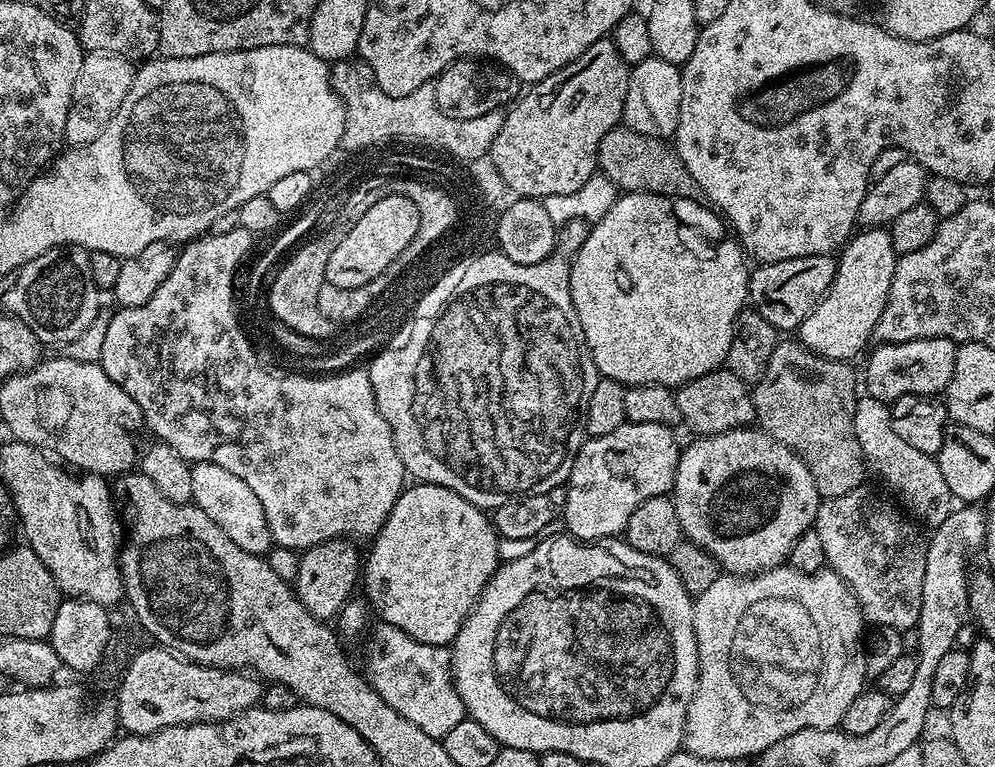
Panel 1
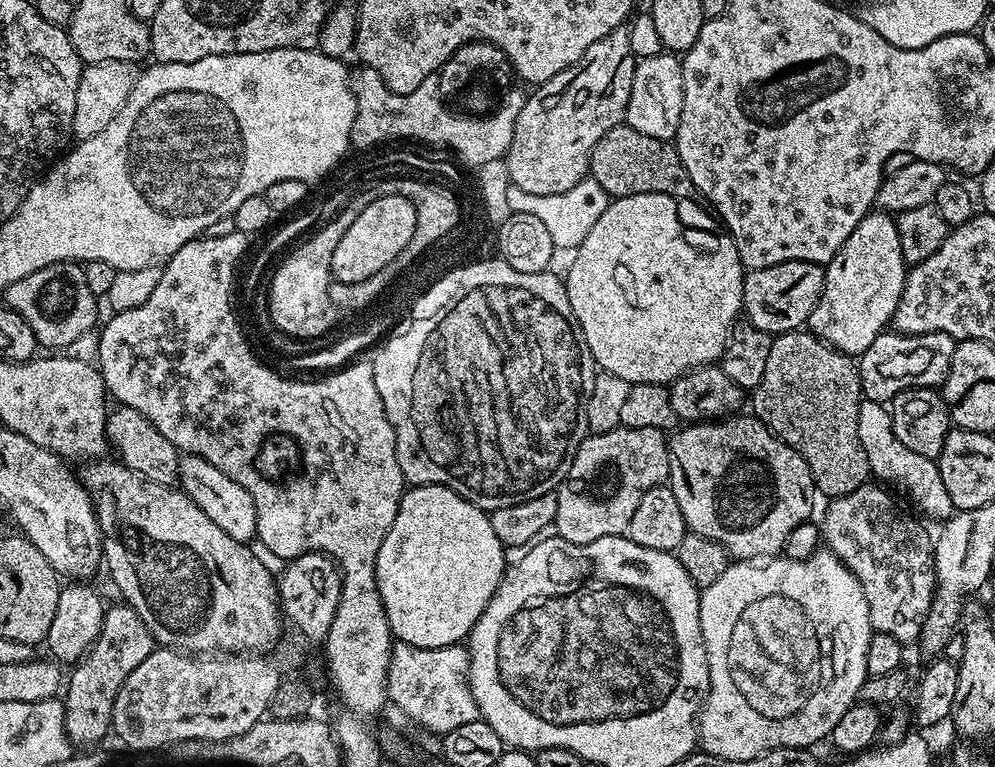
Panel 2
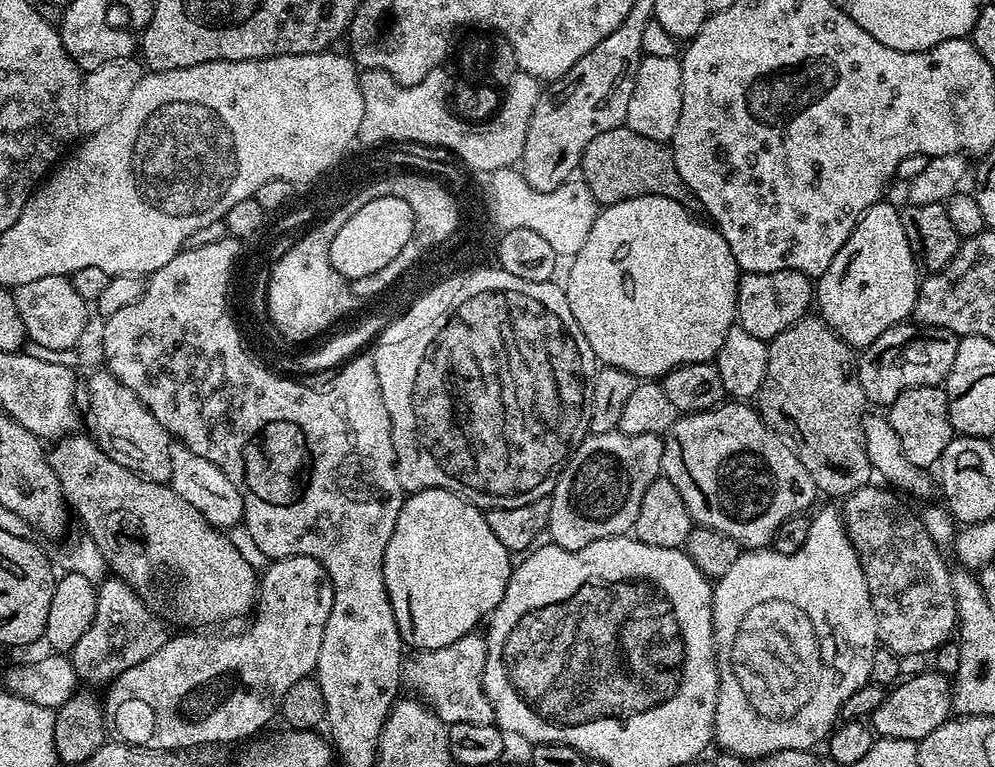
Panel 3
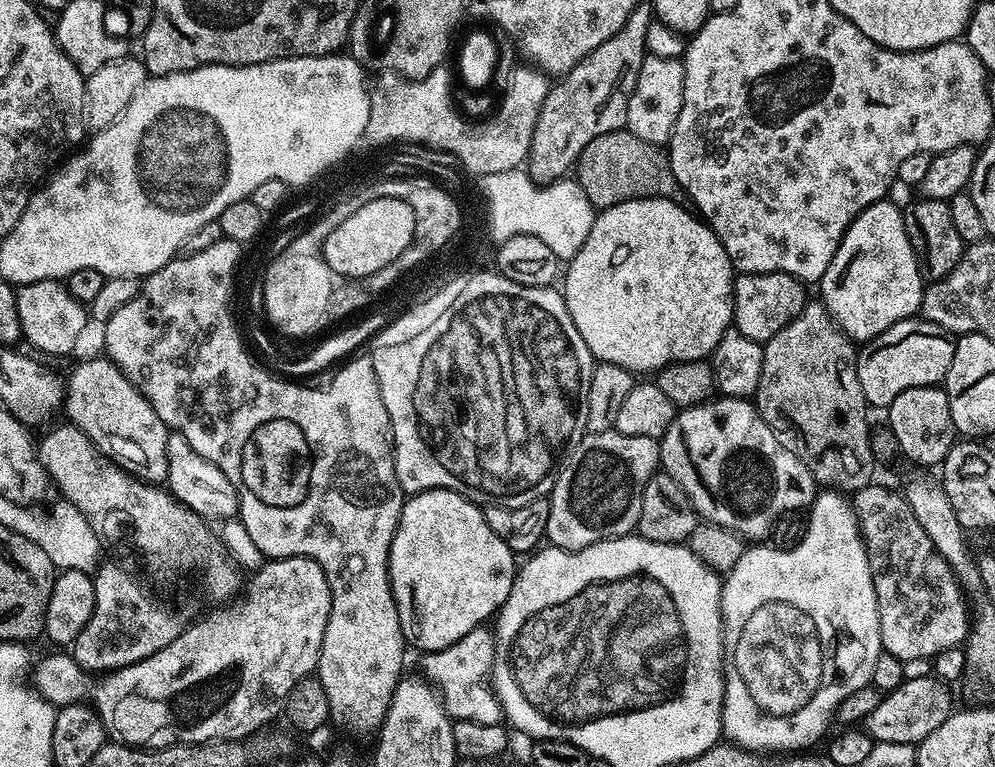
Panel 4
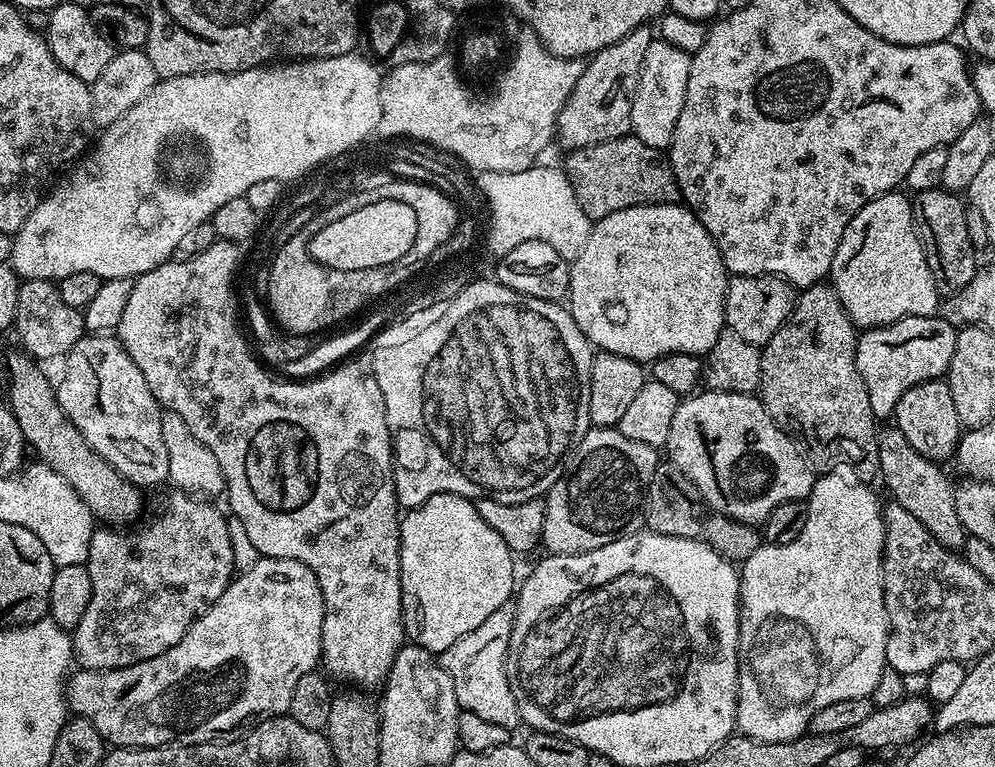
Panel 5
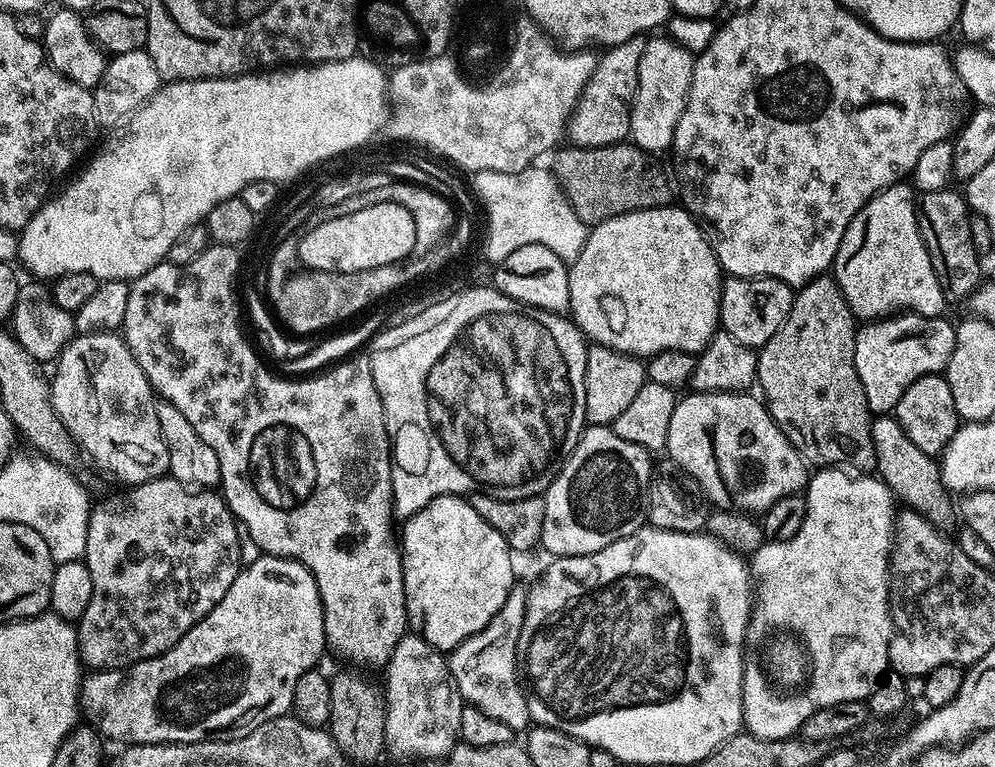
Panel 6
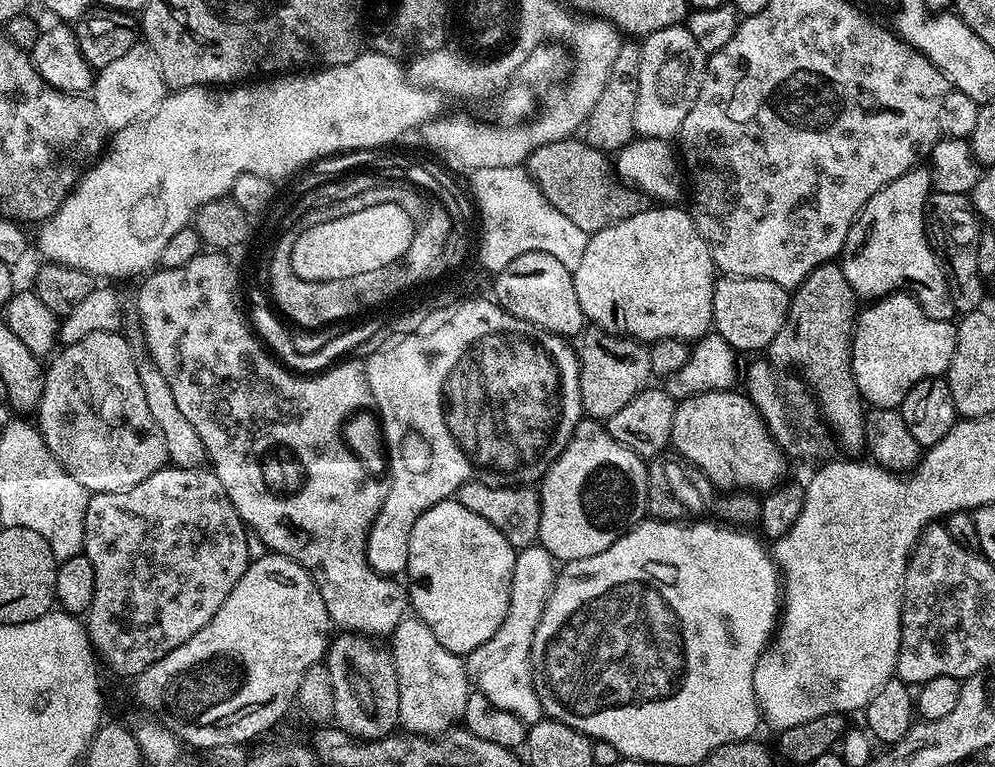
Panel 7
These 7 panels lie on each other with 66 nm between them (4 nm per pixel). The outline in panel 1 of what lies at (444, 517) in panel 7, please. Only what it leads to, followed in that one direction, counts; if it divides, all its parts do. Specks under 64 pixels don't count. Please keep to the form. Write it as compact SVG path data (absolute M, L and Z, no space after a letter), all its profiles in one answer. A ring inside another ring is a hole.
M416 482L411 486L405 487L400 497L394 502L386 522L380 527L380 533L374 537L371 544L372 549L366 552L366 559L362 564L362 592L364 588L365 594L368 595L366 597L367 603L374 609L375 615L376 612L380 615L379 619L383 623L402 630L407 636L414 638L418 642L426 642L427 644L451 645L458 634L458 630L463 626L464 620L472 613L472 608L476 605L476 599L479 598L482 590L488 585L488 579L493 576L501 563L501 558L498 554L500 540L497 537L495 528L492 527L491 519L481 509L475 508L470 502L466 502L466 498L462 498L454 490L443 488L437 484Z

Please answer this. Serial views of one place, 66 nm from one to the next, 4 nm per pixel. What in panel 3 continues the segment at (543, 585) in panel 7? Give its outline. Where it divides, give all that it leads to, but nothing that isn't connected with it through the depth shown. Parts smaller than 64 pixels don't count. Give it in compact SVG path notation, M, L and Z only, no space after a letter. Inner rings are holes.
M469 634L458 638L458 642L450 642L450 646L442 646L431 650L420 650L415 653L416 656L407 661L402 668L402 676L413 688L415 695L423 703L435 712L443 724L457 724L458 722L474 722L474 726L491 724L494 720L492 703L490 698L486 698L484 693L484 667L486 666L486 650L488 649L487 639L483 635Z

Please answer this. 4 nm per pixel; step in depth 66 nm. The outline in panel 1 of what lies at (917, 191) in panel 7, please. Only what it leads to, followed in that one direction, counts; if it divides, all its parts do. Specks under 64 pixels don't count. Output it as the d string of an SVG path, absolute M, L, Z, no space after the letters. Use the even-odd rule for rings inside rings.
M864 228L857 231L839 253L834 283L830 290L800 324L800 343L826 360L855 361L855 356L869 347L874 326L878 318L882 318L897 259L891 231L884 228Z

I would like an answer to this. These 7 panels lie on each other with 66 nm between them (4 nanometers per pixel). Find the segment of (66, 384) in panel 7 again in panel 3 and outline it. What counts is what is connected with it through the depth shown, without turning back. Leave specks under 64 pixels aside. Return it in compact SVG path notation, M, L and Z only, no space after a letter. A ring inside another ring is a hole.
M101 370L89 378L88 412L92 415L91 435L100 449L103 452L108 452L110 458L114 458L114 462L118 462L118 466L126 466L126 470L144 476L150 482L168 484L171 481L170 450L174 443L173 437L168 435L162 422L158 422L158 418L154 418L154 414L150 414L150 410L146 410L146 406L142 406L140 399L126 386L122 386L122 382L118 382L118 378L114 378L111 372Z

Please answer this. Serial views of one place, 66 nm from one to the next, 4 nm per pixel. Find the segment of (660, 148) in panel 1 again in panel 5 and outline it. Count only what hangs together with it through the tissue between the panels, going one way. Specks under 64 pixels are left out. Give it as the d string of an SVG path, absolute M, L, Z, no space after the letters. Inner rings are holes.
M629 134L589 148L574 148L565 156L562 171L568 175L578 206L593 222L630 206L681 203L680 187L661 149L646 146L636 136Z

